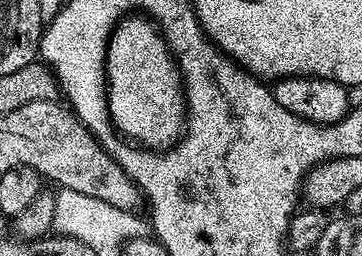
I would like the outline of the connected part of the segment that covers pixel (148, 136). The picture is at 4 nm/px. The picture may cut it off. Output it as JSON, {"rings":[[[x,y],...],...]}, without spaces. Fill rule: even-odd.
{"rings":[[[127,16],[115,26],[114,31],[110,33],[110,40],[106,44],[106,103],[110,109],[110,121],[113,129],[118,129],[126,138],[131,138],[134,142],[139,142],[150,152],[166,152],[173,147],[174,143],[182,137],[186,125],[186,92],[182,81],[182,73],[178,71],[178,64],[174,60],[174,54],[166,42],[163,31],[154,25],[151,19],[145,16]]]}

